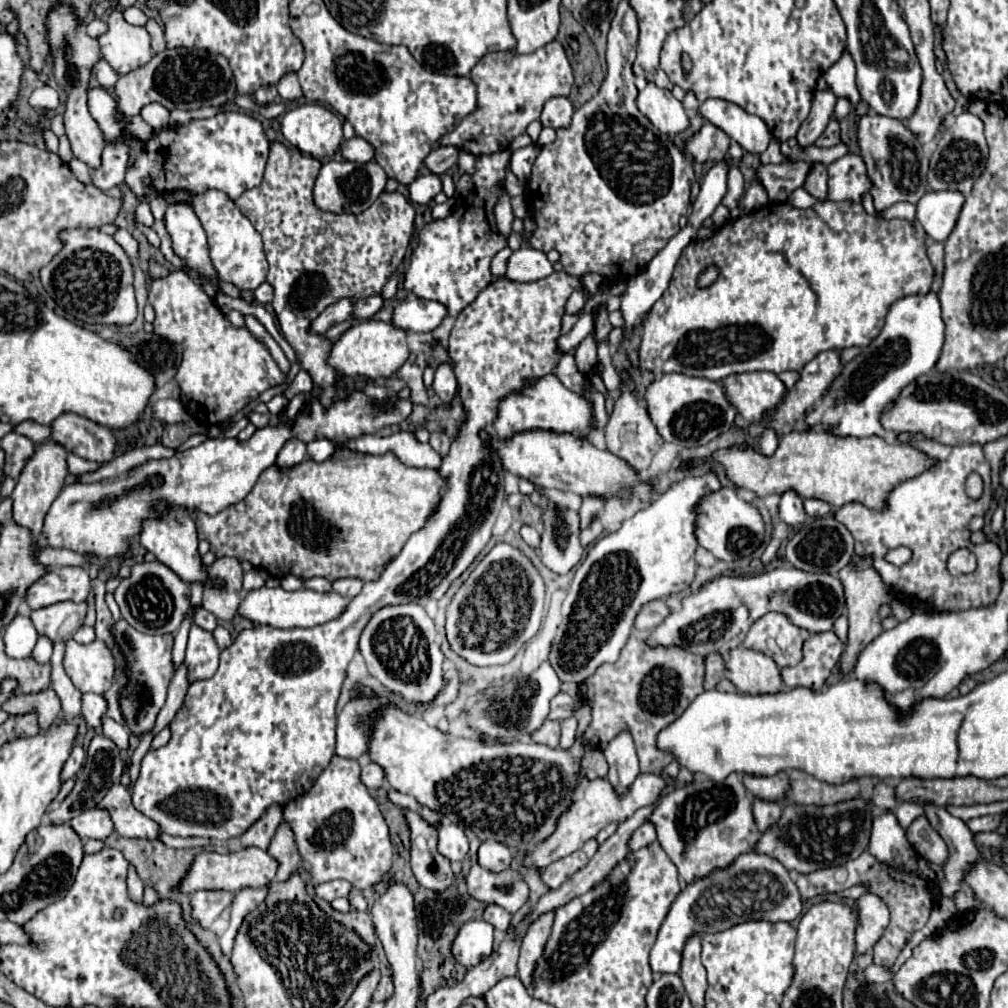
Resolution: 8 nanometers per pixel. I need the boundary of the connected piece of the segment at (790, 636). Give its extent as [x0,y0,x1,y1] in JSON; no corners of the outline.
[744,613,812,667]

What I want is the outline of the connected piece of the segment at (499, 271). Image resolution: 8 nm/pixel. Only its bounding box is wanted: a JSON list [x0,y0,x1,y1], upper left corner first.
[492,247,512,277]

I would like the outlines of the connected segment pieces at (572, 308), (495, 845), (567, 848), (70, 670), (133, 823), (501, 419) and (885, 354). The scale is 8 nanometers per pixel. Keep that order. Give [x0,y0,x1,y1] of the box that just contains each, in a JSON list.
[[566,283,586,313],[478,841,512,873],[524,775,664,871],[64,639,116,693],[98,783,162,841],[492,375,594,441],[806,291,944,437]]

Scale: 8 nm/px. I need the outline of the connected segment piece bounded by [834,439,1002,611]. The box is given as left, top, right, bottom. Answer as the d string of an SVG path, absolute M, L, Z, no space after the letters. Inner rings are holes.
M916 439L908 441L908 445L928 455L934 463L918 477L898 483L890 491L890 499L884 509L868 509L862 503L854 501L842 505L834 513L834 517L852 533L856 541L856 555L852 557L852 561L870 553L874 557L874 569L892 589L898 589L896 591L898 597L908 597L910 601L914 599L926 601L934 605L936 611L958 611L958 609L970 609L974 605L990 605L990 601L998 597L998 589L1002 587L1002 579L1000 579L1002 551L996 543L972 545L970 531L966 529L968 521L974 515L982 515L990 507L990 495L992 495L990 463L984 457L982 445L964 443L950 447L936 441L916 441ZM970 473L978 473L980 477L986 477L982 497L974 501L966 493L966 479ZM896 547L912 549L912 559L902 567L884 561L886 551ZM960 547L968 547L970 551L974 551L978 559L978 567L972 575L954 577L948 573L946 561Z

